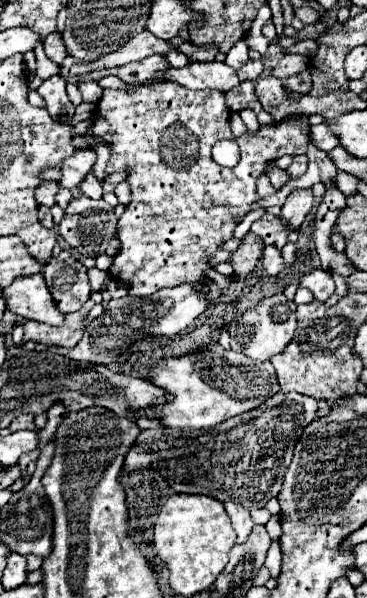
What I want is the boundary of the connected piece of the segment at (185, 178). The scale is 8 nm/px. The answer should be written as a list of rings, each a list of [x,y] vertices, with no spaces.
[[[160,81],[160,83],[154,83],[154,85],[146,85],[146,87],[140,87],[140,89],[126,89],[126,91],[112,91],[112,89],[106,89],[102,99],[98,101],[98,107],[96,107],[96,113],[94,113],[94,123],[90,127],[90,131],[86,131],[84,135],[72,135],[72,143],[74,143],[74,149],[90,149],[92,145],[92,139],[100,139],[102,143],[106,143],[110,147],[110,159],[108,159],[108,165],[106,165],[106,173],[114,173],[116,169],[122,169],[126,167],[128,171],[128,177],[126,181],[130,183],[132,187],[132,203],[126,207],[124,215],[120,217],[118,221],[118,239],[122,243],[120,247],[120,253],[114,257],[114,263],[110,267],[110,273],[114,279],[118,281],[124,281],[128,283],[128,293],[130,295],[136,295],[136,297],[148,297],[152,295],[154,291],[160,291],[164,287],[176,287],[180,283],[200,283],[200,279],[204,279],[204,269],[206,269],[206,263],[208,263],[208,257],[220,249],[220,243],[230,239],[232,233],[234,233],[234,227],[240,223],[240,219],[248,213],[250,205],[258,199],[256,195],[256,179],[266,171],[266,165],[270,161],[276,161],[284,155],[306,155],[308,151],[308,131],[310,131],[310,123],[308,123],[308,117],[304,115],[300,125],[292,125],[290,121],[280,121],[280,123],[274,123],[274,125],[262,125],[260,127],[260,137],[256,143],[242,143],[240,149],[242,149],[242,159],[236,167],[228,169],[228,167],[220,167],[214,159],[212,159],[212,145],[220,139],[232,139],[232,131],[230,131],[230,111],[226,107],[226,99],[224,99],[224,93],[222,91],[190,91],[182,85],[176,85],[176,83],[170,83],[170,81]]]

